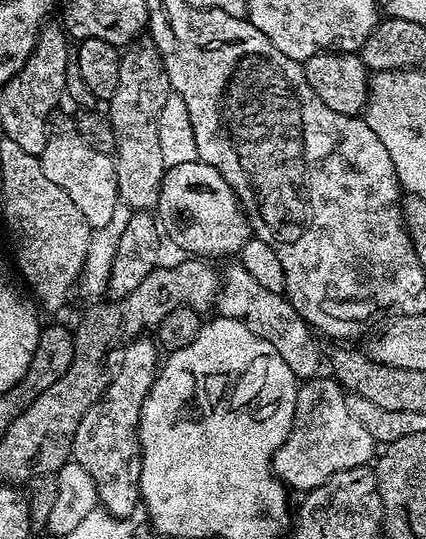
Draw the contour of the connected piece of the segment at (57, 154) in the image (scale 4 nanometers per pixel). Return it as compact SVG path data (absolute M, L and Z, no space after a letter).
M71 117L58 118L51 127L46 148L38 155L42 172L46 172L47 178L58 184L58 188L62 188L70 200L74 200L89 228L97 230L110 222L110 216L121 205L115 157L90 148L90 144L86 144L84 137L76 131L75 121Z

